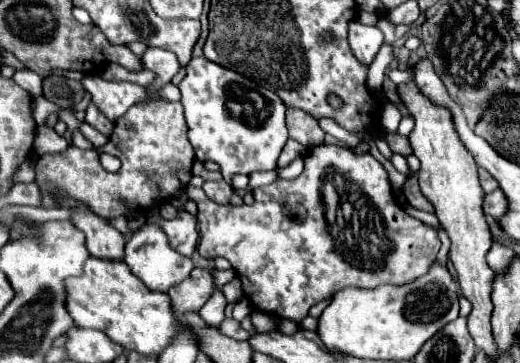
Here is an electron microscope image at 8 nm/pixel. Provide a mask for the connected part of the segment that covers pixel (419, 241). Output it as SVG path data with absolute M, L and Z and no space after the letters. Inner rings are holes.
M319 145L311 149L305 157L305 169L299 177L287 181L277 179L271 185L255 189L253 205L219 205L213 203L203 189L187 187L187 195L197 203L199 221L199 253L205 259L225 257L233 265L243 293L251 299L253 307L261 313L275 315L279 319L295 321L297 325L309 315L309 309L333 297L343 287L363 287L371 289L383 283L403 285L427 273L431 263L439 253L437 229L425 225L423 221L409 217L393 197L391 183L383 165L371 155L357 155L349 147L341 145ZM341 205L351 205L349 221L341 215ZM351 227L353 243L345 239L345 229Z

